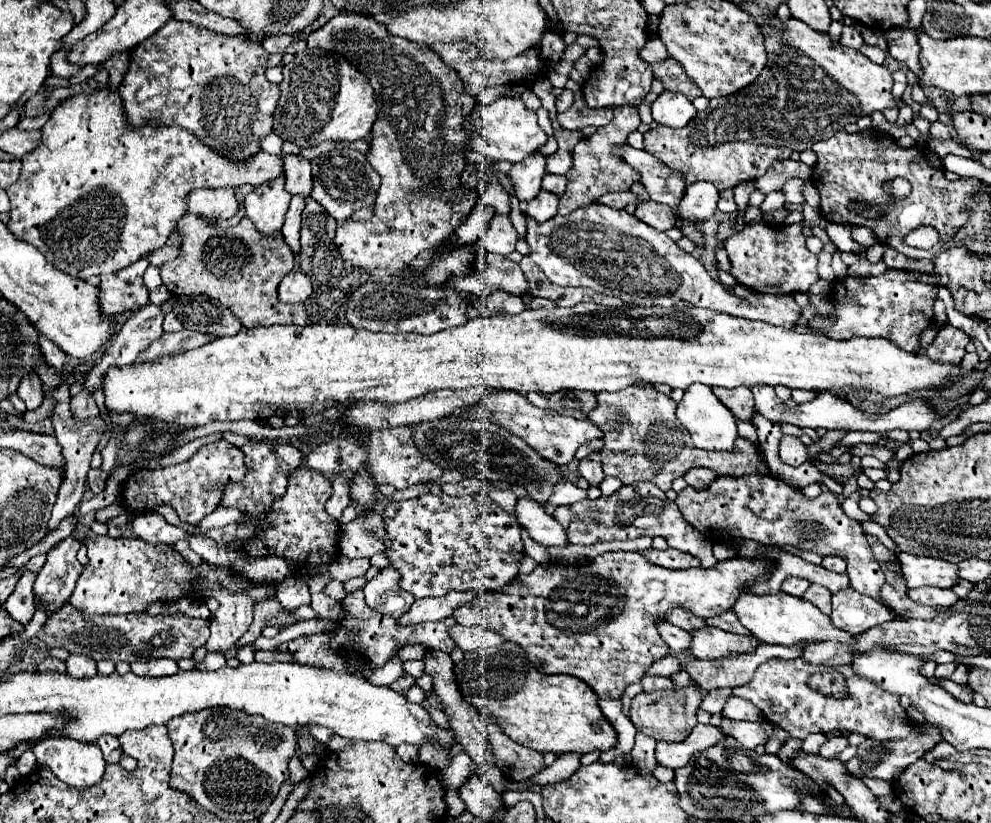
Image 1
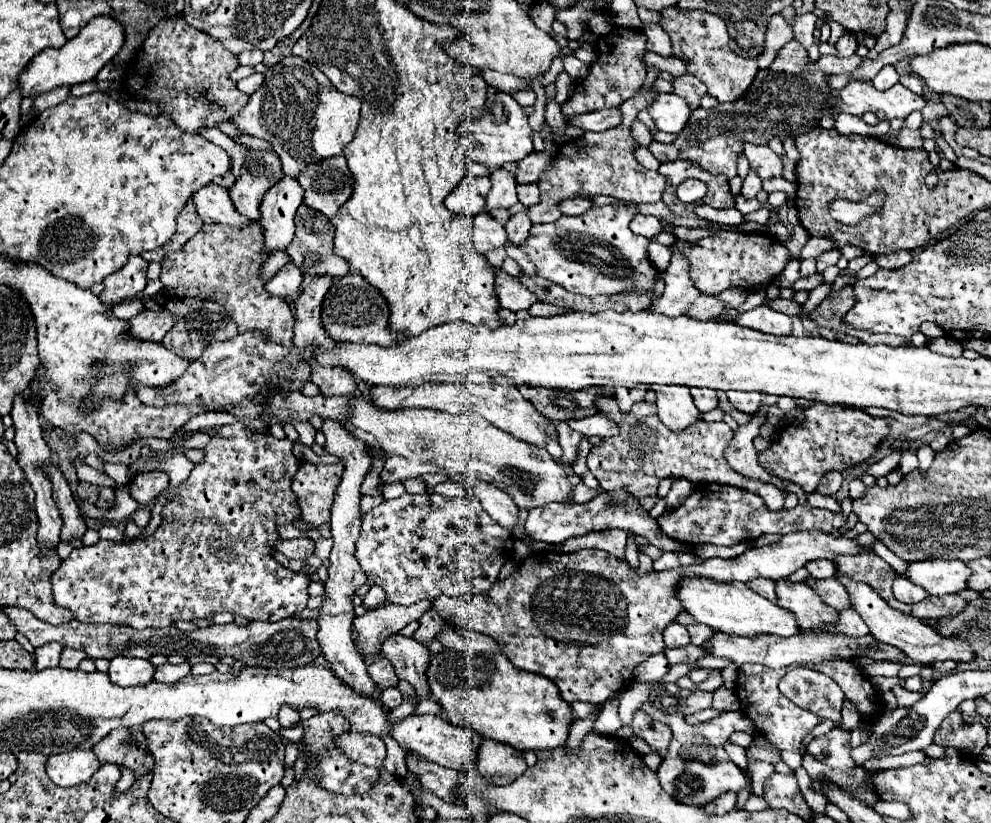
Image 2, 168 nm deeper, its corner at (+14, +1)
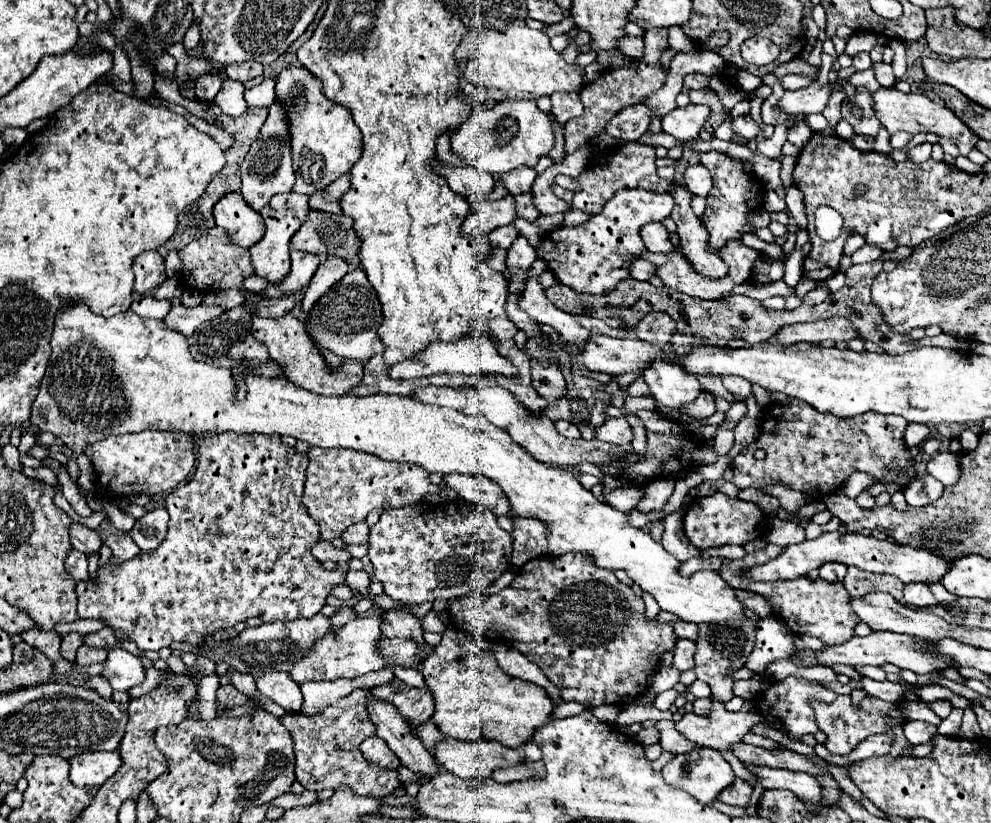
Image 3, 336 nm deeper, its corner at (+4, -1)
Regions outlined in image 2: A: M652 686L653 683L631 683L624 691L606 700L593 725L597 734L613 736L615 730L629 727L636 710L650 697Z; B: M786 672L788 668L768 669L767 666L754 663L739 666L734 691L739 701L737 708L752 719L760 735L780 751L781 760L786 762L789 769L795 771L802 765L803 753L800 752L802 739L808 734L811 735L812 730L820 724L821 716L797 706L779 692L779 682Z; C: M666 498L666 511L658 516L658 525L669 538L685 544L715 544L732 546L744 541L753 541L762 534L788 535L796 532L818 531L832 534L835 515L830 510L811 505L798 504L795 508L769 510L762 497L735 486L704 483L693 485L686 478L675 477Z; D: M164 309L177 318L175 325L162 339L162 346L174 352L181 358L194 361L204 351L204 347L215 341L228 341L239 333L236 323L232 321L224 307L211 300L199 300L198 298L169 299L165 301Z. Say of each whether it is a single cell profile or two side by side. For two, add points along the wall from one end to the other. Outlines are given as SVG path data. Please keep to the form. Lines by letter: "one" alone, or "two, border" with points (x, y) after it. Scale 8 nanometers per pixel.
A: two, border (618, 694), (618, 717), (622, 726)
B: one
C: two, border (695, 485), (679, 505), (666, 509)
D: one

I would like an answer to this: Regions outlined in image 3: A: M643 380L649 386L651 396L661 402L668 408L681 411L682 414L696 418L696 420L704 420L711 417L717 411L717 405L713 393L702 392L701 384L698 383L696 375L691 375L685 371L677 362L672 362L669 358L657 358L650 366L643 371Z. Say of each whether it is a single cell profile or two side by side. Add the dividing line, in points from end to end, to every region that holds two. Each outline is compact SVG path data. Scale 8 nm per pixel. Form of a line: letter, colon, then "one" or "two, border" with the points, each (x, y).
A: two, border (700, 390), (695, 398), (686, 403), (681, 410)

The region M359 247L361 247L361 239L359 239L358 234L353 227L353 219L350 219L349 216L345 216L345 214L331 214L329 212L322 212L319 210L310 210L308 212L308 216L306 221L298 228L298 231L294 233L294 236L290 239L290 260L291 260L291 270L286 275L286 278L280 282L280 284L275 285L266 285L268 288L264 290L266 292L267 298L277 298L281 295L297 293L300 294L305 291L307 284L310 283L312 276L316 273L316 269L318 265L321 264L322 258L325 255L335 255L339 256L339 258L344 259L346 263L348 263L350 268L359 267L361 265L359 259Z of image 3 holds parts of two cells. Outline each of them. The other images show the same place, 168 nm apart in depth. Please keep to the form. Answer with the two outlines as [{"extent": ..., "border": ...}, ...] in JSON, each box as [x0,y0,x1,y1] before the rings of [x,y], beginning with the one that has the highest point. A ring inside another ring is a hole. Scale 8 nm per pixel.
[{"extent":[290,210,361,268],"border":[[[310,210],[306,221],[294,233],[290,239],[290,248],[294,251],[310,252],[318,257],[324,258],[325,255],[335,255],[344,259],[350,268],[361,265],[359,259],[359,247],[361,239],[353,227],[353,219],[345,214],[331,214],[319,210]]]},{"extent":[264,250,322,299],"border":[[[291,250],[290,260],[291,270],[286,278],[274,287],[266,285],[268,287],[264,290],[266,299],[277,298],[283,294],[300,294],[305,291],[307,284],[310,283],[312,276],[316,273],[318,265],[321,264],[322,258],[310,252]]]}]

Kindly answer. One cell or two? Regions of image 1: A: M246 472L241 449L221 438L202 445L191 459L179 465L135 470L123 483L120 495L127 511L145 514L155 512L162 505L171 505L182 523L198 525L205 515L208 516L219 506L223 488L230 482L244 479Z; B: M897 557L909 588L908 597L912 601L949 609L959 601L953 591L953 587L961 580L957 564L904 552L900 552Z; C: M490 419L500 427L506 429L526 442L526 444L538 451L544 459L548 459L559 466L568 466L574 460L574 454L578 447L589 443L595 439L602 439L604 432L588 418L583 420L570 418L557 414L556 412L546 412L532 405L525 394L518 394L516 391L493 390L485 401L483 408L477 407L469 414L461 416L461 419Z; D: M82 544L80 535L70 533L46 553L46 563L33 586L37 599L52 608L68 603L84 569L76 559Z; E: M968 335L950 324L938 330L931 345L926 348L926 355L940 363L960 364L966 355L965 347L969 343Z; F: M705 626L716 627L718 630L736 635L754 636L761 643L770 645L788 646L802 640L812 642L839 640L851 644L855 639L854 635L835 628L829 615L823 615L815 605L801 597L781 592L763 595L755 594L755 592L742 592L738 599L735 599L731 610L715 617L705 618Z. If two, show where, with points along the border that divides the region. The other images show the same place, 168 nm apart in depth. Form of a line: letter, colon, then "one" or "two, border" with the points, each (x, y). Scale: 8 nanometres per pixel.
A: one
B: two, border (909, 588), (925, 585), (952, 588)
C: one
D: one
E: one
F: two, border (731, 609), (737, 620), (751, 635)

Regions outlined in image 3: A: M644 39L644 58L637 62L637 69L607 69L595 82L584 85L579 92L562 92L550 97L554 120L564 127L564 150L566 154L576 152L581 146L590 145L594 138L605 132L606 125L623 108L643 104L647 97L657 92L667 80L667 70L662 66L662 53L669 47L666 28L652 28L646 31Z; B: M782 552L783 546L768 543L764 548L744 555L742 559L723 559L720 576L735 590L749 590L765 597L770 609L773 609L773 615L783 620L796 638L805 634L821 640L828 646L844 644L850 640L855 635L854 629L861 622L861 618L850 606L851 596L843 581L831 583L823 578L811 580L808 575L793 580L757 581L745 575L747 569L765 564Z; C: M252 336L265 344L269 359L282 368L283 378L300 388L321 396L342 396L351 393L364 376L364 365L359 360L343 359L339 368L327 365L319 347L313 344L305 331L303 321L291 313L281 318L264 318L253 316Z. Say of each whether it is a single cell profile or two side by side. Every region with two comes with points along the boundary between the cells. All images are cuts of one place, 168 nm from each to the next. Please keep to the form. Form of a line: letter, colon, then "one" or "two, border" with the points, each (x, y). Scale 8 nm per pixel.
A: two, border (579, 92), (582, 110), (564, 126)
B: one
C: one

